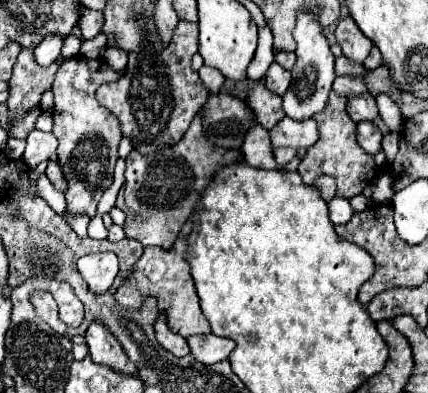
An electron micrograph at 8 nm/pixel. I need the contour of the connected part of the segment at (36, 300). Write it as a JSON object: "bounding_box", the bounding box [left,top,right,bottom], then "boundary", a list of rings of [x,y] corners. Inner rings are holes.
{"bounding_box":[32,290,76,338],"boundary":[[[38,290],[38,292],[32,296],[32,304],[34,304],[38,316],[40,316],[42,320],[46,320],[48,324],[52,324],[54,330],[58,330],[62,336],[66,336],[66,338],[76,336],[76,334],[70,334],[70,332],[76,330],[76,328],[68,328],[68,326],[58,318],[56,302],[54,302],[54,298],[52,298],[50,292],[46,292],[46,290]]]}

